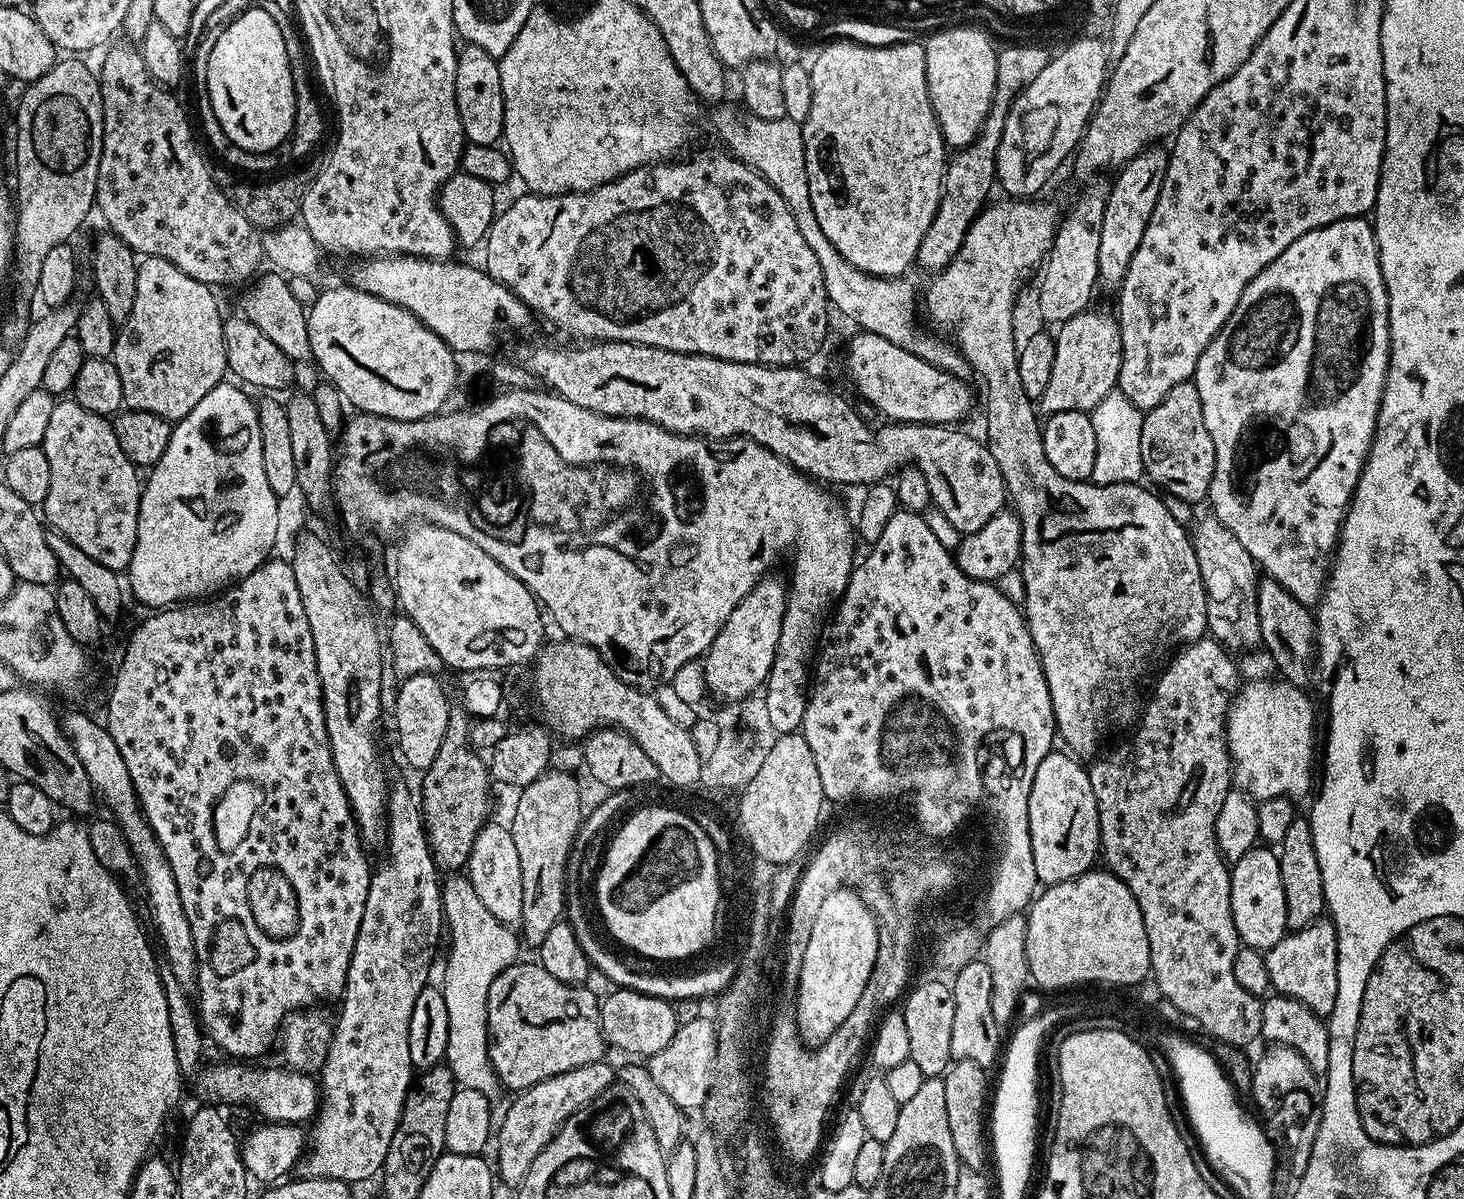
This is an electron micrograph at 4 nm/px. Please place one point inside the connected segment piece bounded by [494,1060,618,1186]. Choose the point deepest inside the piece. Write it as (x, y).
(531, 1122)

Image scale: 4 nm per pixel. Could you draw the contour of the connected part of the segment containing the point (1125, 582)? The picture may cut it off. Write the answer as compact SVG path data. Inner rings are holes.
M1003 198L1004 200L1000 200L997 204L994 202L989 203L987 207L980 212L980 214L976 217L973 223L969 226L968 232L965 234L964 241L961 244L961 248L958 250L957 254L953 259L949 262L948 265L945 266L940 272L935 273L931 277L928 289L925 292L922 292L922 308L928 311L928 320L930 323L933 324L936 329L939 330L941 333L944 332L952 332L951 339L954 341L957 348L960 349L960 352L964 356L964 360L968 363L969 369L974 373L977 372L978 375L984 379L984 388L988 391L988 436L986 435L987 443L990 445L992 449L992 453L994 454L994 462L998 462L998 470L1002 470L1002 478L1004 479L1004 486L1006 489L1006 496L1007 499L1010 501L1011 507L1014 509L1016 515L1018 515L1021 524L1021 552L1020 552L1020 559L1018 563L1018 571L1022 578L1022 582L1025 586L1025 594L1022 601L1022 611L1024 614L1025 620L1028 622L1028 632L1032 636L1032 644L1036 647L1036 652L1040 656L1040 665L1042 666L1042 670L1046 674L1046 682L1050 686L1050 702L1054 706L1054 718L1056 719L1056 730L1059 736L1059 739L1062 741L1064 739L1063 747L1067 749L1071 755L1077 758L1085 758L1084 756L1088 756L1087 758L1092 758L1097 755L1101 751L1100 743L1104 740L1104 735L1107 734L1111 728L1116 728L1119 724L1128 724L1131 725L1134 720L1134 712L1132 716L1132 708L1128 705L1128 699L1132 696L1132 691L1136 688L1136 683L1139 682L1140 679L1143 678L1144 675L1147 674L1151 668L1159 669L1161 665L1165 663L1169 659L1170 654L1175 653L1177 649L1181 647L1183 644L1192 644L1196 640L1201 639L1208 632L1208 611L1206 610L1206 590L1204 589L1204 583L1202 582L1202 570L1198 570L1198 558L1194 554L1194 546L1192 545L1192 537L1190 535L1189 529L1182 525L1179 525L1178 522L1174 522L1173 515L1166 510L1166 506L1164 505L1163 499L1158 495L1151 487L1143 488L1143 483L1120 483L1120 484L1108 484L1108 485L1100 485L1095 484L1093 482L1089 482L1087 480L1071 480L1070 478L1062 478L1062 474L1058 474L1058 470L1054 470L1054 466L1050 466L1050 458L1046 458L1046 450L1044 449L1044 434L1042 431L1042 424L1041 421L1038 419L1036 421L1036 416L1038 417L1038 408L1037 405L1034 403L1033 397L1030 397L1026 394L1026 390L1022 390L1022 378L1018 378L1018 351L1015 348L1014 342L1014 328L1012 326L1012 311L1014 310L1015 298L1016 295L1020 292L1020 289L1024 287L1026 281L1029 279L1028 276L1032 272L1032 267L1039 265L1041 261L1047 257L1048 251L1052 248L1052 240L1056 236L1056 226L1058 223L1058 216L1055 216L1054 213L1050 212L1046 207L1040 204L1032 204L1036 202L1029 202L1027 199L1024 198Z

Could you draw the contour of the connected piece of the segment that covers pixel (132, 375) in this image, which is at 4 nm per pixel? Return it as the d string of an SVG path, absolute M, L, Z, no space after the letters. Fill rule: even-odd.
M143 257L137 263L138 290L134 294L134 310L130 318L119 325L110 357L112 365L122 378L122 394L128 408L146 410L170 421L182 419L214 386L225 379L228 372L226 346L224 345L224 316L216 305L216 296L209 285L182 274L178 266L166 262L166 258Z

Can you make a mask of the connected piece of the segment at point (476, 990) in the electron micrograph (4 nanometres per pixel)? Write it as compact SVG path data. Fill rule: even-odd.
M452 874L449 880L445 879L442 884L442 899L444 902L444 919L446 921L447 931L452 931L452 949L448 952L448 965L444 968L444 984L442 983L442 991L446 998L446 1014L450 1014L450 1034L448 1035L448 1054L446 1057L447 1067L451 1068L452 1075L455 1076L457 1085L462 1088L469 1088L470 1090L478 1090L482 1094L486 1094L489 1098L495 1097L496 1091L501 1091L502 1085L496 1079L496 1071L492 1068L492 1063L488 1057L488 999L490 998L490 986L494 982L494 978L498 978L498 974L502 974L502 970L509 968L511 964L517 963L516 956L522 949L521 941L518 939L511 927L502 922L498 922L498 918L494 918L494 914L490 914L490 910L486 910L486 906L482 906L482 898L478 898L478 894L474 894L471 884L467 879L460 874Z

